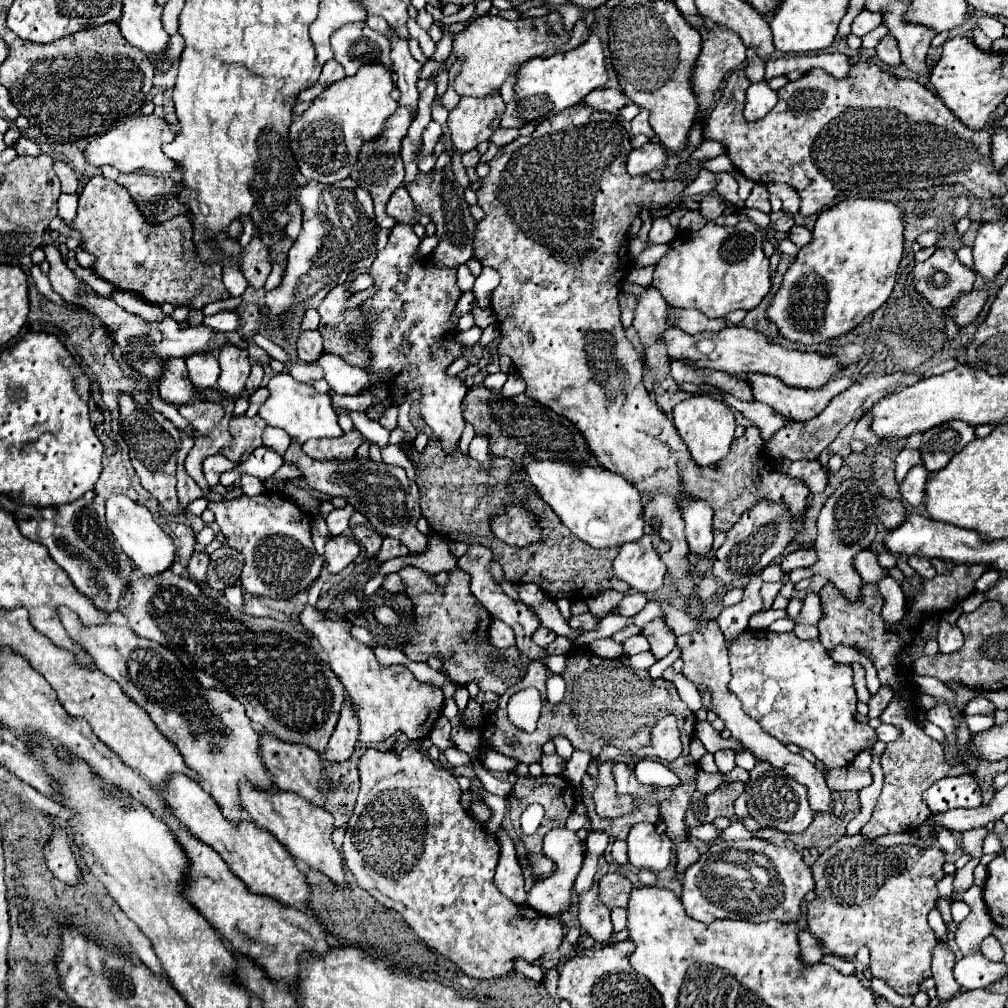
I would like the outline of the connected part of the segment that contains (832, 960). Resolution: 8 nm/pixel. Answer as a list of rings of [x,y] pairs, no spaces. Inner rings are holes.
[[[825,955],[821,961],[827,963],[827,965],[831,965],[831,967],[835,967],[835,969],[841,971],[843,975],[851,975],[851,973],[855,973],[855,963],[849,961],[849,959],[835,957],[835,955]]]

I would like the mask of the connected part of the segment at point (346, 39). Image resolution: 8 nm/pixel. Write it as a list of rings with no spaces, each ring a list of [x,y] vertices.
[[[357,21],[351,25],[343,25],[331,35],[331,47],[335,53],[335,61],[343,65],[347,75],[355,75],[357,69],[365,63],[383,63],[391,67],[389,59],[389,39],[365,25],[365,21]]]

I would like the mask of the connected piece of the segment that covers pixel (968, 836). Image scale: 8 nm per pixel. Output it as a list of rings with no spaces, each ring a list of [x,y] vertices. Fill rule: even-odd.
[[[987,827],[969,829],[967,833],[961,833],[961,849],[963,853],[971,857],[983,857],[983,839],[987,835]]]

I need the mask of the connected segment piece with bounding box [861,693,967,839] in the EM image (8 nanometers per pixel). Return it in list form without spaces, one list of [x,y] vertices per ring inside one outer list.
[[[909,693],[903,701],[897,701],[897,697],[889,703],[889,709],[883,711],[883,715],[879,717],[883,723],[893,723],[897,727],[903,729],[899,741],[887,743],[887,749],[881,757],[881,767],[885,773],[885,783],[881,789],[881,795],[875,803],[871,821],[861,829],[861,835],[865,837],[881,837],[887,833],[907,833],[913,831],[915,827],[919,827],[929,815],[931,811],[927,809],[927,805],[923,803],[923,791],[929,789],[935,781],[947,777],[947,775],[961,775],[967,773],[967,767],[955,761],[945,763],[945,753],[943,747],[931,739],[929,735],[925,735],[925,731],[921,729],[921,725],[915,721],[915,701],[913,701],[913,693]]]

